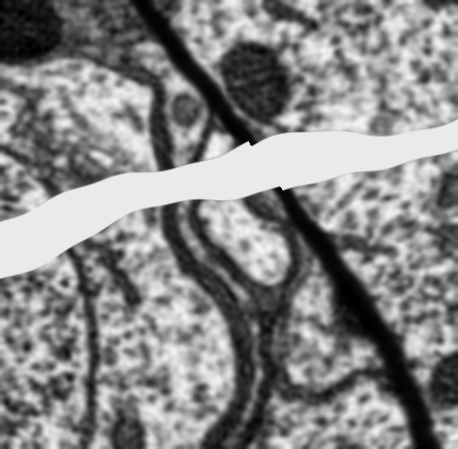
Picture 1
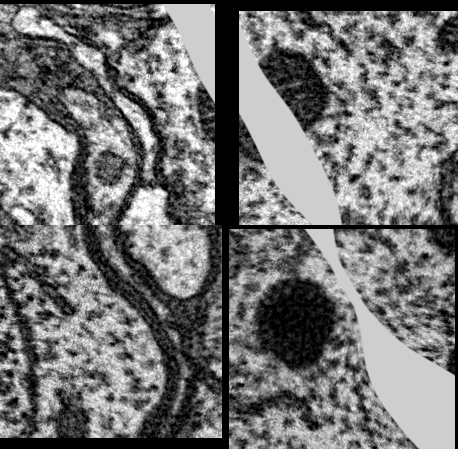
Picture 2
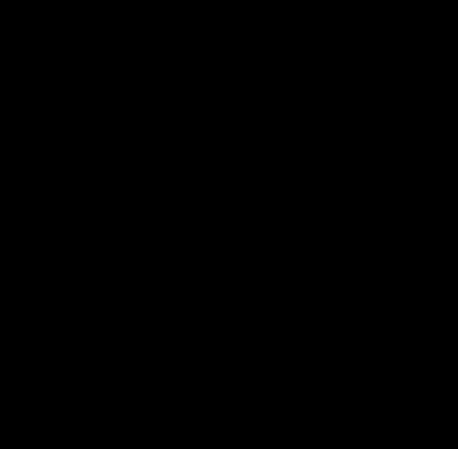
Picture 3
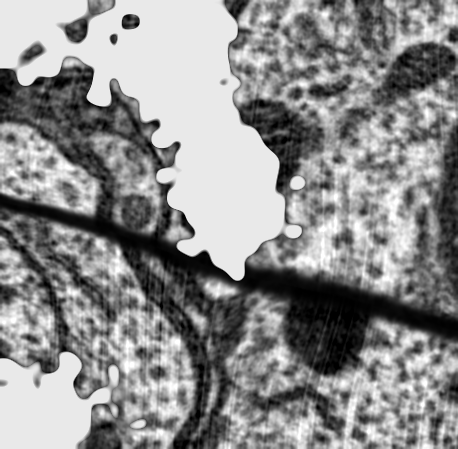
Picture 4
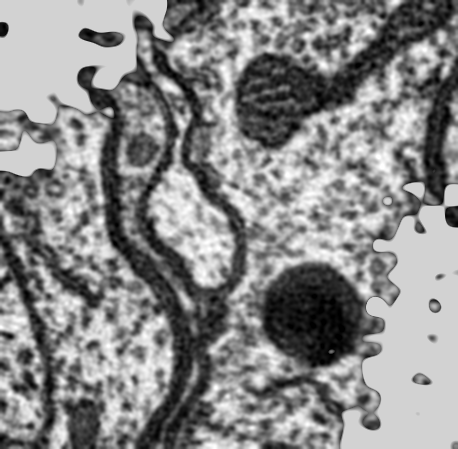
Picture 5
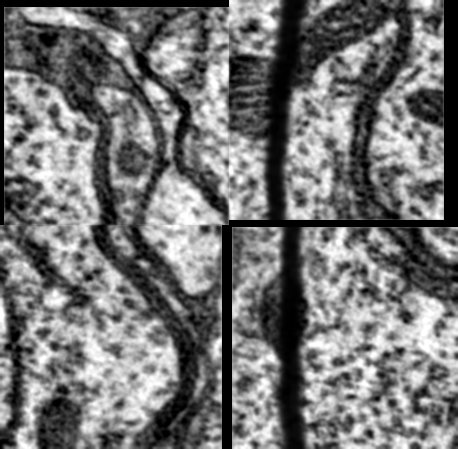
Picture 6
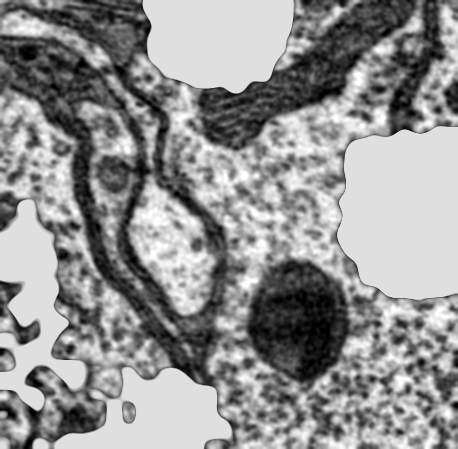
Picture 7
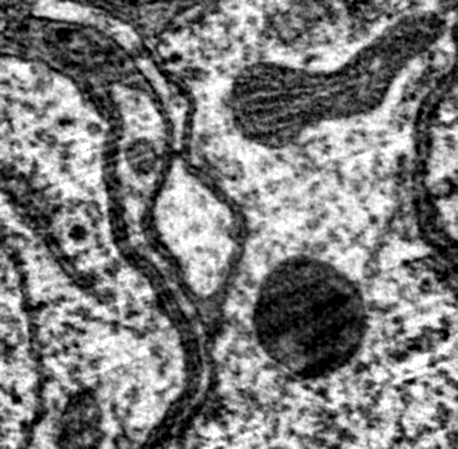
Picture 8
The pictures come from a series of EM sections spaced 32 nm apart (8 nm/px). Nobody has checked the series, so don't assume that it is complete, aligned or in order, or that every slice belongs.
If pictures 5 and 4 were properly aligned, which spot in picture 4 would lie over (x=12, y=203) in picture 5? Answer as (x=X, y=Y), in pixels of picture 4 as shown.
(x=18, y=223)

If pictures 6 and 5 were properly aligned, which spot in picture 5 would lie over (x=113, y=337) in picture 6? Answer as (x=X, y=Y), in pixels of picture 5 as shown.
(x=123, y=336)

